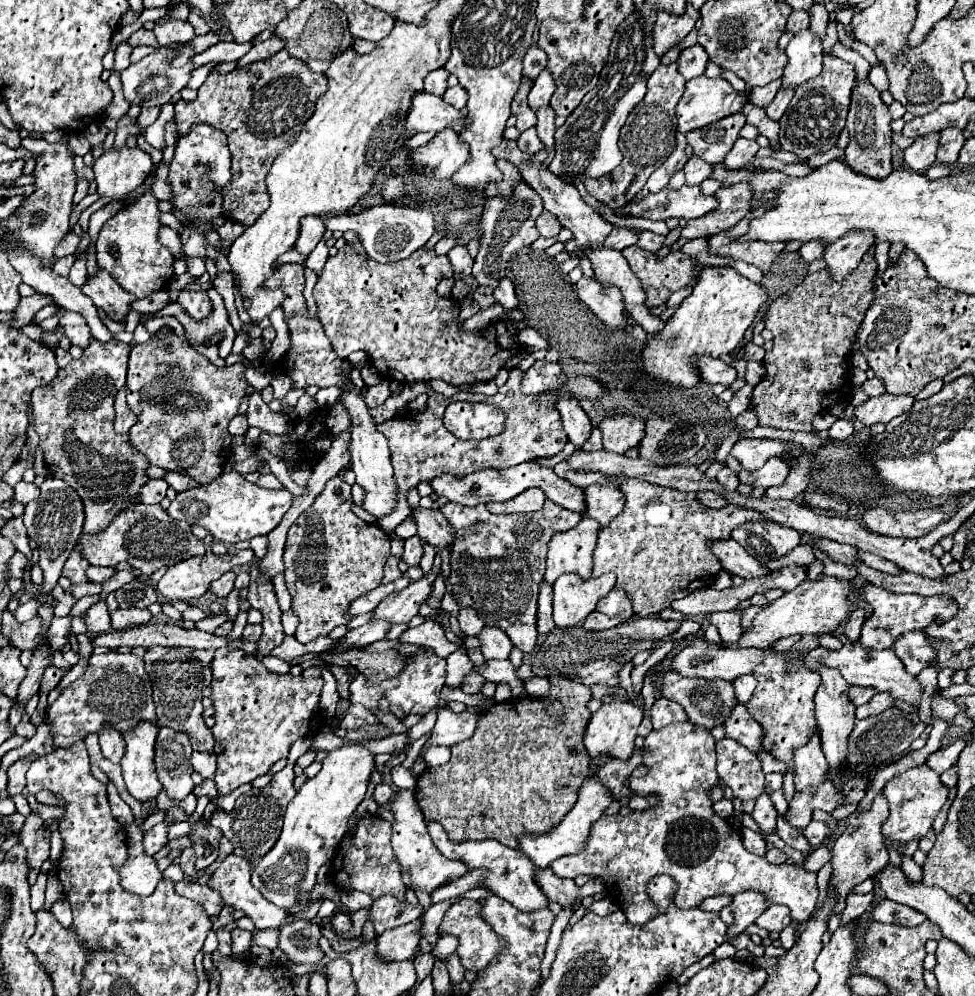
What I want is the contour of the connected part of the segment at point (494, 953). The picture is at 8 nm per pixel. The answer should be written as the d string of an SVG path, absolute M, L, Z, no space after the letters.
M458 899L456 903L450 905L438 927L438 935L440 937L454 935L458 939L456 953L460 957L460 963L466 971L474 971L474 973L484 971L506 949L506 941L500 935L496 935L496 931L482 919L480 901L472 901L472 899Z

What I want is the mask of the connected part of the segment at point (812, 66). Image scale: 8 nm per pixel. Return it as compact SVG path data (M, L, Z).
M804 31L802 35L792 37L792 41L786 47L786 57L788 57L788 63L784 65L784 73L782 73L782 89L798 89L808 79L818 77L822 71L822 43L820 39L812 39L810 31Z

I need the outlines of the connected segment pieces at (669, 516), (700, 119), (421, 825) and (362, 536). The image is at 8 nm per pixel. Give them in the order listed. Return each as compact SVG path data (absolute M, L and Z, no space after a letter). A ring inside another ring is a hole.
M624 475L614 479L620 481L626 502L620 515L598 533L592 575L616 573L616 589L626 591L636 615L660 613L664 603L710 585L712 577L722 569L720 559L712 553L712 545L730 539L732 531L746 521L768 521L756 509L732 503L722 509L710 509L698 501L696 493L660 487Z
M706 75L696 77L686 83L686 91L678 101L678 131L688 133L738 113L744 101L746 99L726 79L710 79Z
M402 789L402 791L396 793L396 799L392 803L392 813L396 817L396 821L392 823L392 849L394 849L394 855L398 859L398 865L400 865L402 873L410 875L414 887L418 887L424 893L434 893L438 887L446 885L450 879L458 879L458 877L468 873L466 863L446 859L434 847L434 843L432 843L432 839L430 839L430 835L426 831L424 815L422 815L412 791Z
M338 477L326 483L324 491L314 499L314 503L304 511L304 515L300 515L298 521L290 527L285 544L284 577L288 591L292 595L292 613L300 619L300 625L296 629L296 639L300 643L310 643L320 635L328 635L334 627L346 625L348 619L344 619L344 615L348 603L352 603L354 599L362 597L364 593L380 585L388 557L390 557L390 537L380 527L370 525L352 513L350 485Z

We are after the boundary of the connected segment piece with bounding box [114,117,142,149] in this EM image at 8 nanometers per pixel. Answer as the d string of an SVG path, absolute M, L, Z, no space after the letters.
M122 117L122 119L120 119L120 125L118 125L118 129L116 129L116 141L114 141L116 149L122 149L122 147L124 147L128 135L140 135L140 133L142 133L142 131L134 127L134 121L130 121L128 117Z

